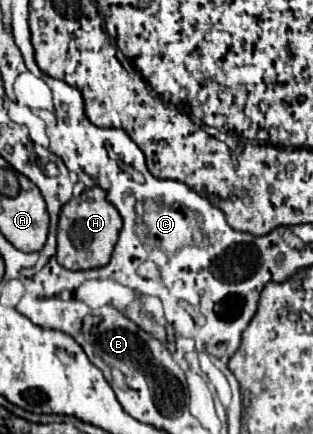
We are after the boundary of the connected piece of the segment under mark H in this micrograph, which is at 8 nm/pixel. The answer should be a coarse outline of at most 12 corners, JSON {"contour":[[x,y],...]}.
{"contour":[[100,187],[62,207],[58,263],[110,263],[122,219]]}

